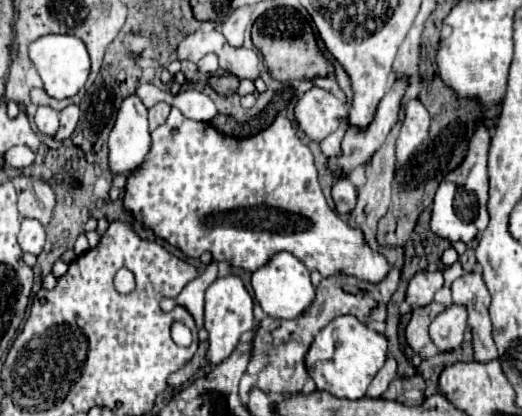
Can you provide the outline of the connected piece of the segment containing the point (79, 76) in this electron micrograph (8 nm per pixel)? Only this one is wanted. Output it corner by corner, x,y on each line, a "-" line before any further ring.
48,34
48,36
40,36
38,40
34,40
28,48
30,60
36,66
42,82
44,82
44,90
56,98
56,100
64,100
74,96
88,80
90,74
90,56
88,50
84,46
84,42
76,36
70,34

